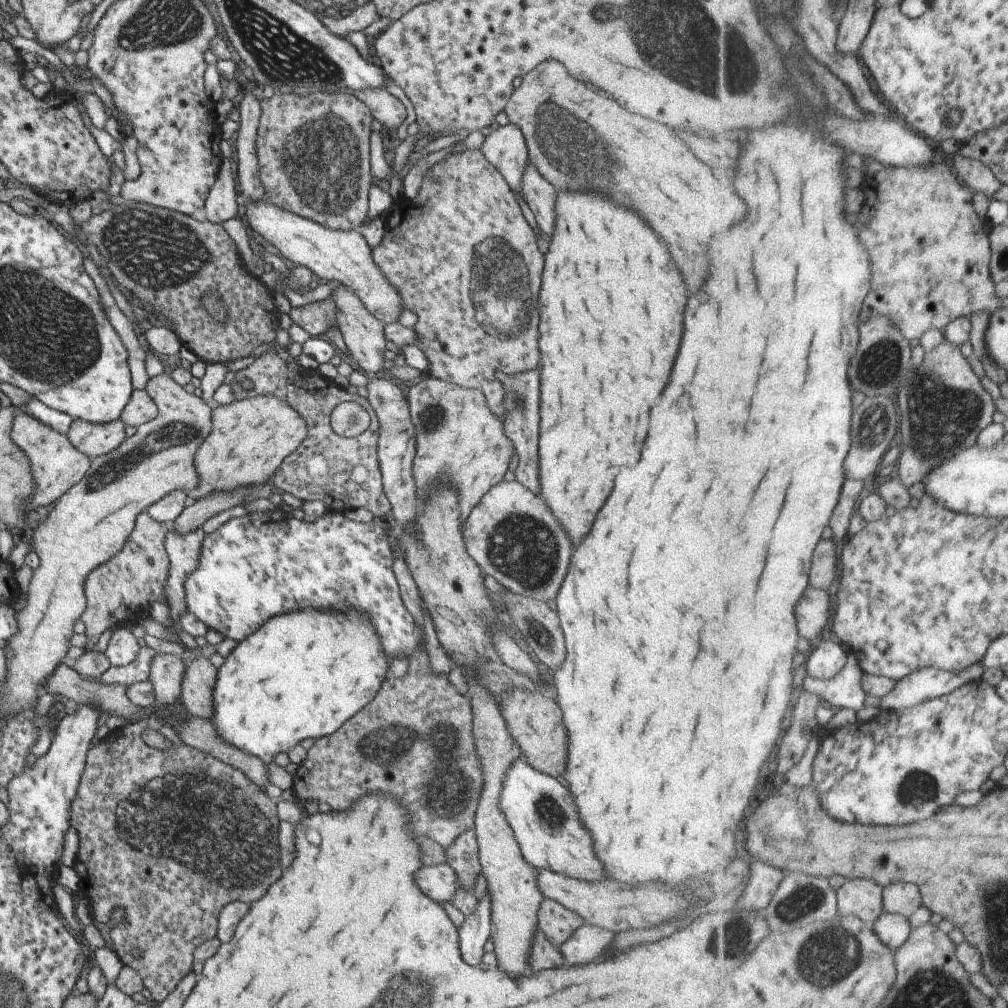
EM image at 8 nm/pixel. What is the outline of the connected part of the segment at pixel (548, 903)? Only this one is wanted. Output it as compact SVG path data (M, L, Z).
M550 898L541 901L537 909L537 920L538 930L555 948L559 948L561 942L565 942L569 934L584 923L580 916Z

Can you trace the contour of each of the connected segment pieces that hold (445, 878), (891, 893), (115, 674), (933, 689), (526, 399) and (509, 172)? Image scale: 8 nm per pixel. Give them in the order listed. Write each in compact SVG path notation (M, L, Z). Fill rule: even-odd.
M447 864L421 866L415 872L415 882L427 898L440 905L449 902L456 888L460 886L455 871Z
M898 882L884 887L884 910L909 918L923 906L922 888L917 883Z
M141 646L137 656L129 664L120 667L110 666L100 674L98 679L106 684L127 684L128 686L139 681L146 681L150 673L151 661L155 656L155 651L149 646Z
M981 662L975 663L957 674L955 671L945 672L943 669L935 670L935 668L919 670L917 674L909 674L896 682L895 688L881 699L880 710L908 709L952 693L964 684L981 682L984 670L984 665Z
M538 366L531 370L499 375L501 386L504 390L503 408L504 421L502 422L505 436L512 442L514 452L517 454L517 467L515 468L514 480L534 495L539 496L539 480L537 480L537 436L538 400L539 400L539 372Z
M513 123L499 126L484 136L479 149L483 156L501 173L511 192L519 192L520 180L527 164L528 152L521 131Z

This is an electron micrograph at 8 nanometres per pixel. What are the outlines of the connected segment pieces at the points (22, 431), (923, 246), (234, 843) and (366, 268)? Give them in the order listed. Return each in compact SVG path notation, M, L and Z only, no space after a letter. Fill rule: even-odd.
M16 409L14 413L10 437L29 459L30 473L34 478L34 491L22 505L25 514L29 512L34 515L44 511L69 488L77 484L89 468L90 459L69 442L65 433L53 430L40 420L26 415L26 412L21 409Z
M932 162L932 165L925 165L924 167L887 167L881 172L877 173L873 178L866 179L869 184L869 200L871 200L869 206L873 208L871 214L871 222L867 224L867 228L861 230L861 238L865 242L865 246L869 246L869 252L871 252L871 258L873 258L873 290L869 294L869 298L865 300L865 306L863 306L863 312L861 312L861 320L869 320L873 314L875 317L885 315L891 317L892 321L895 321L905 338L909 340L917 340L921 338L927 330L931 328L937 328L939 331L945 330L950 322L957 320L959 317L973 317L974 315L981 313L988 313L991 315L997 312L997 308L1001 308L1001 302L1003 299L996 293L997 284L993 282L991 278L991 252L992 244L990 243L990 233L993 227L984 218L979 218L975 214L975 208L971 204L971 198L973 198L972 191L965 183L959 180L955 170L947 166L945 162Z
M149 715L145 719L137 720L125 727L118 727L109 732L86 753L84 769L77 785L74 799L70 802L69 822L71 828L78 834L78 851L73 861L73 869L78 876L78 892L86 899L92 918L101 924L107 924L110 912L114 908L125 910L126 923L109 929L109 938L113 952L123 965L127 965L139 974L143 986L149 990L152 1000L160 1003L176 986L192 972L192 952L203 941L216 936L216 918L229 901L241 901L248 905L259 900L265 890L280 877L282 868L278 861L278 824L279 818L275 812L275 798L268 798L248 778L234 766L225 764L209 753L185 746L179 738L177 731L164 723L157 715ZM151 728L161 733L169 742L171 748L167 751L158 751L147 747L141 740L141 731ZM138 947L143 950L140 960L131 955L131 949Z
M267 198L258 203L245 203L247 222L253 231L262 237L264 245L281 258L294 265L307 267L321 280L335 280L347 287L372 314L384 325L397 323L404 306L397 291L389 284L373 262L372 249L367 245L359 230L336 231L325 228L309 219L284 211L273 205Z

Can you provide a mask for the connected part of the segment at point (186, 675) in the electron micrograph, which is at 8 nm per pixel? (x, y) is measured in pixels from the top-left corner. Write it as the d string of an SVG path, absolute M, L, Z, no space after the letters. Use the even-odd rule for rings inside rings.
M198 656L187 661L180 686L180 702L186 708L189 716L200 719L212 718L212 692L217 669L209 659Z

